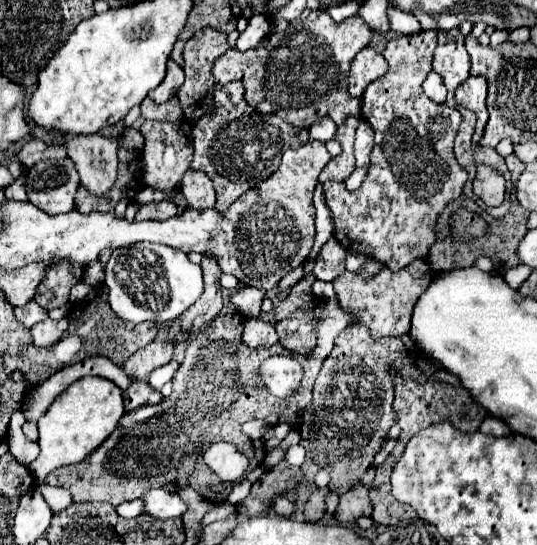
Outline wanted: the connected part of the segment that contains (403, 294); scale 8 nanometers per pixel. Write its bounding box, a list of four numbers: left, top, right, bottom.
[334,259,434,339]

